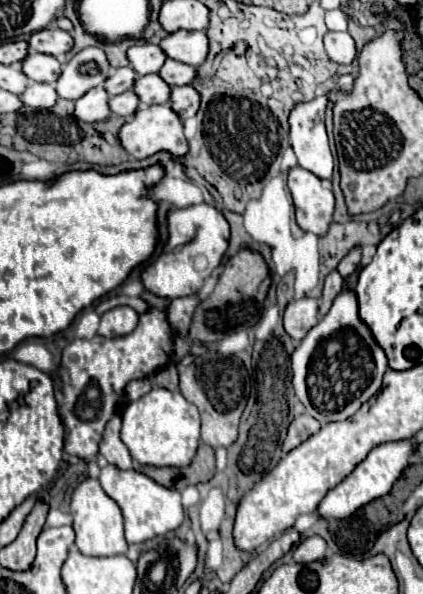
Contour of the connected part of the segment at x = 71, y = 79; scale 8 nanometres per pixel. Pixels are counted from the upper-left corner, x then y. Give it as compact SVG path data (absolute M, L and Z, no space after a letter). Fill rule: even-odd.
M86 47L80 53L76 53L68 63L64 63L62 73L58 77L56 93L64 99L78 99L86 89L92 89L94 85L102 85L106 79L106 73L110 73L110 65L106 61L106 55L98 47ZM88 63L96 63L96 73L86 67Z

